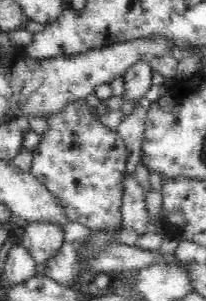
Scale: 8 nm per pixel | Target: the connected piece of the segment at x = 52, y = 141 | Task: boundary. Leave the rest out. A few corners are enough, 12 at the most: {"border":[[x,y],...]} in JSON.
{"border":[[67,99],[30,173],[93,231],[120,231],[126,146]]}

